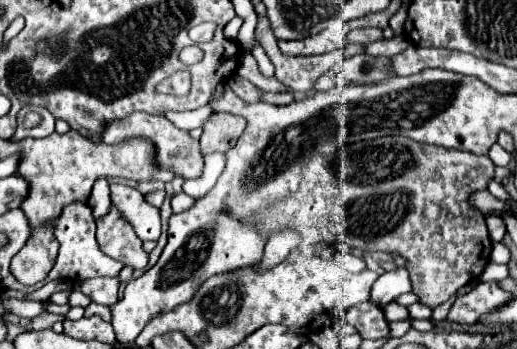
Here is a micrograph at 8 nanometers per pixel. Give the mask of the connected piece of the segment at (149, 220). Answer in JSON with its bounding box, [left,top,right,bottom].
[111,184,160,242]

